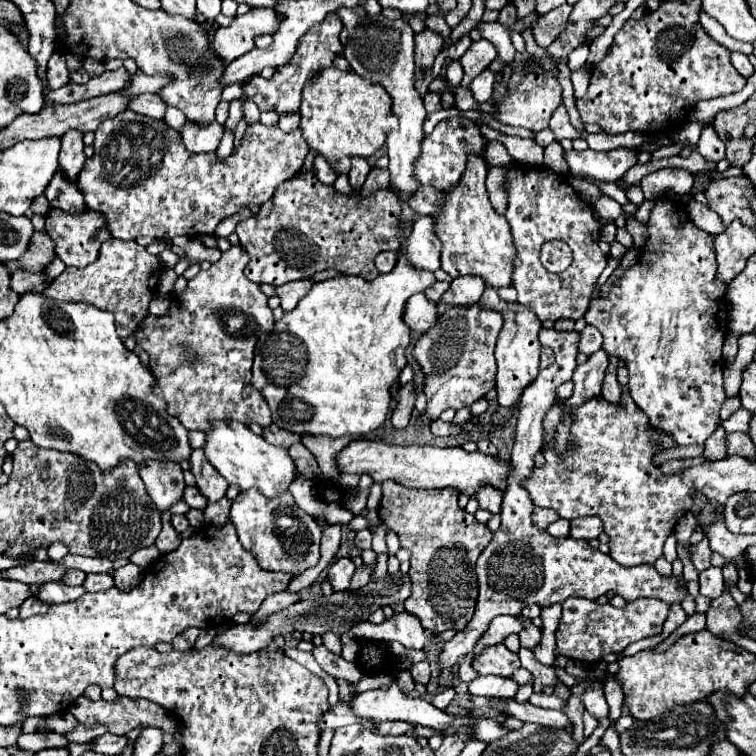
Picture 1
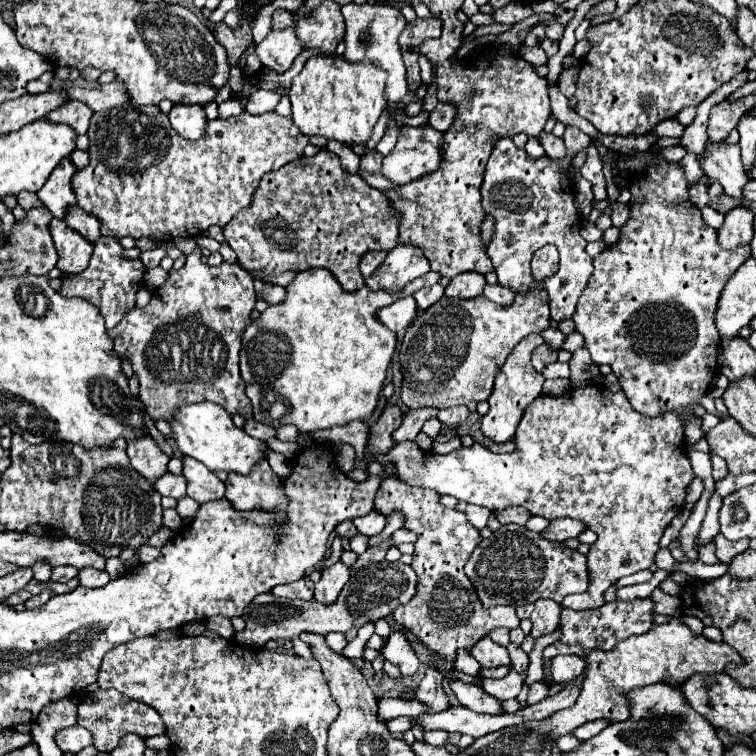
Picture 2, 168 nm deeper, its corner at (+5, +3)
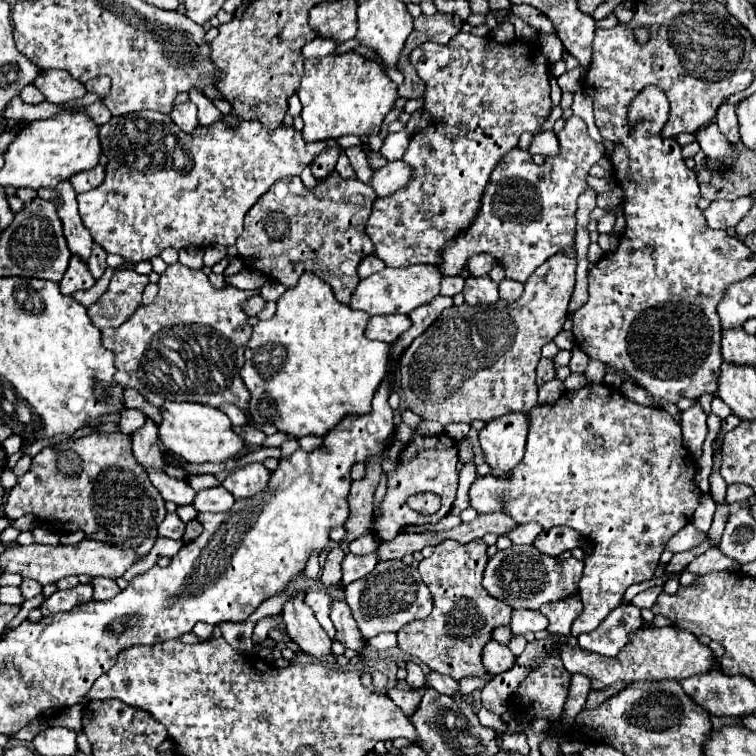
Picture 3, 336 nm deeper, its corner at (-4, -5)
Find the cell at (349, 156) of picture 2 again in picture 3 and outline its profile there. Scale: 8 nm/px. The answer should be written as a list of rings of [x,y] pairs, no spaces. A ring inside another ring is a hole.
[[[340,154],[340,158],[338,158],[336,172],[338,172],[344,180],[348,180],[348,178],[354,178],[354,176],[356,176],[356,174],[354,174],[354,170],[352,170],[352,166],[350,166],[350,162],[348,162],[348,158],[346,158],[344,154]]]

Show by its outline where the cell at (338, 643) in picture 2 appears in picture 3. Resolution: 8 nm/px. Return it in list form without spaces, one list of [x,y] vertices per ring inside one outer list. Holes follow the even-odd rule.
[[[322,590],[310,592],[310,594],[306,596],[306,604],[314,610],[316,620],[322,624],[322,628],[326,630],[326,634],[328,634],[330,638],[334,638],[334,624],[332,624],[332,620],[330,620],[330,604],[332,604],[332,602],[334,602],[334,598],[332,598],[330,594],[322,592]]]

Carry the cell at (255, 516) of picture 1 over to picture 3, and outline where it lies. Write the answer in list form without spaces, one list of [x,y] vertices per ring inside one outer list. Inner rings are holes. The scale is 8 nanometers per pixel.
[[[254,462],[232,470],[222,482],[222,486],[228,488],[232,496],[238,500],[238,498],[248,498],[258,494],[262,488],[268,486],[268,480],[270,480],[270,472],[266,470],[266,466]]]

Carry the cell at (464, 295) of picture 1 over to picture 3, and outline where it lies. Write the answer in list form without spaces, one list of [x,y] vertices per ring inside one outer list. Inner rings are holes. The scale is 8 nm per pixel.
[[[490,276],[466,278],[466,286],[462,290],[466,304],[492,304],[498,300],[498,284]]]

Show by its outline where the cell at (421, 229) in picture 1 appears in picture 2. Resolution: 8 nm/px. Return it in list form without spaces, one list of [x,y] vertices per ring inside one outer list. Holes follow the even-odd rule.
[[[397,244],[397,248],[387,254],[379,270],[369,280],[365,280],[365,284],[373,290],[383,288],[395,294],[407,282],[427,274],[429,270],[429,262],[425,260],[425,254],[421,254],[419,248],[413,248],[411,244]]]

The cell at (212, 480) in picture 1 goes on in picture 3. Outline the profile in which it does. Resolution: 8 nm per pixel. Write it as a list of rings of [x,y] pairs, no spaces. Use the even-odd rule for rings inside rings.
[[[222,486],[202,490],[196,494],[194,500],[194,508],[198,512],[226,512],[232,504],[234,504],[234,496]]]

